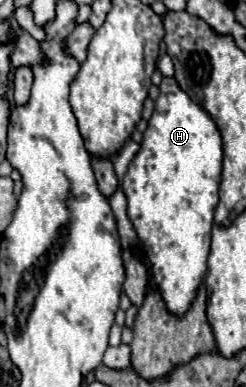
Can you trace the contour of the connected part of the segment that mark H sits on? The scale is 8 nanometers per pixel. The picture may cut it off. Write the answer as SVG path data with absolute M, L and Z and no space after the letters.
M163 78L159 90L161 92L155 100L155 112L143 134L141 150L131 160L121 188L127 198L127 216L137 232L139 248L151 264L147 292L159 292L169 312L173 316L183 316L189 310L189 304L195 300L207 272L213 212L219 202L223 145L221 134L211 116L199 104L189 100L175 78Z

